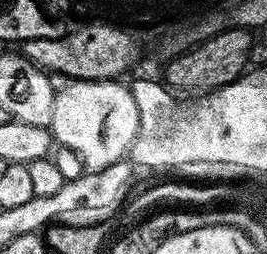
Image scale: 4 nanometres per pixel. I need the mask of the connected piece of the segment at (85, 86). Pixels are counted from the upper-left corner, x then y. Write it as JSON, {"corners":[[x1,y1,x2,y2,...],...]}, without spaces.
{"corners":[[120,80,74,81,66,91,53,95,55,107,48,128,54,142,69,148,78,156,88,172,95,173,111,167,130,156,132,144,139,131,139,107,132,88]]}

